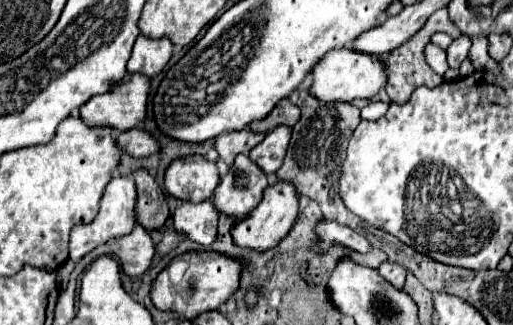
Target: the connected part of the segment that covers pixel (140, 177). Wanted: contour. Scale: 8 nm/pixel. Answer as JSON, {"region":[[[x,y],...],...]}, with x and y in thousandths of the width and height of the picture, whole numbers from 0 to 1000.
{"region":[[[287,520],[259,532],[267,569],[267,686],[283,705],[314,705],[329,668],[329,631],[318,582]]]}

